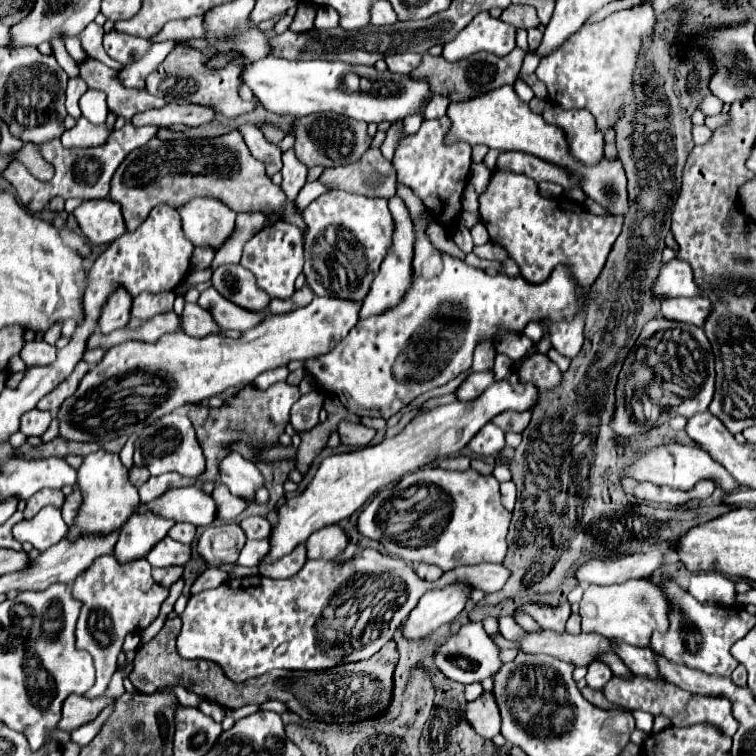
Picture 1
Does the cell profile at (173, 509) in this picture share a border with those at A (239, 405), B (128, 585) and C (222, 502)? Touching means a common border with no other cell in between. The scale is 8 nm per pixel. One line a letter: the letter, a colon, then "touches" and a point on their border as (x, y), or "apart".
A: touches (170, 488)
B: apart
C: touches (215, 507)

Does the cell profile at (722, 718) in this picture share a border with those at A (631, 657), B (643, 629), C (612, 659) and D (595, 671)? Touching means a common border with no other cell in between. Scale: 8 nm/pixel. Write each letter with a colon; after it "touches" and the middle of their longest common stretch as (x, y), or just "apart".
A: touches (649, 678)
B: apart
C: touches (623, 678)
D: touches (607, 682)

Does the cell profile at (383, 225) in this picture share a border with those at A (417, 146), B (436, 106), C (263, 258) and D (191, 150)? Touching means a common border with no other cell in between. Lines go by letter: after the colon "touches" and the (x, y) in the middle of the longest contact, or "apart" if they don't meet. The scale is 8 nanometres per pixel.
A: apart
B: apart
C: touches (303, 252)
D: touches (304, 221)

